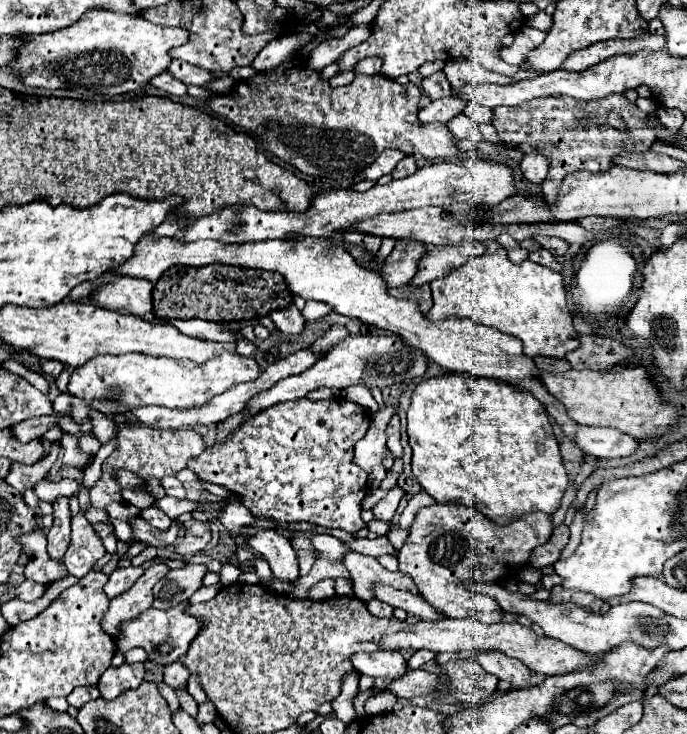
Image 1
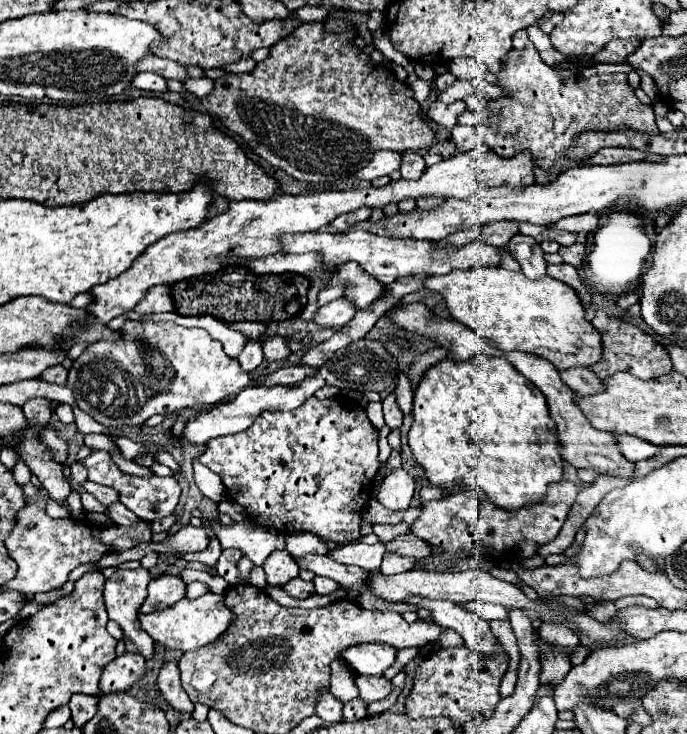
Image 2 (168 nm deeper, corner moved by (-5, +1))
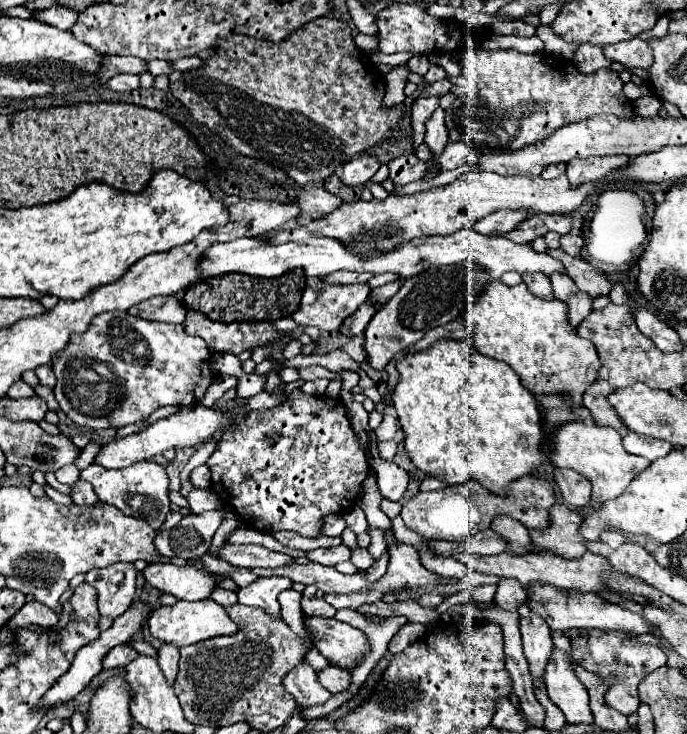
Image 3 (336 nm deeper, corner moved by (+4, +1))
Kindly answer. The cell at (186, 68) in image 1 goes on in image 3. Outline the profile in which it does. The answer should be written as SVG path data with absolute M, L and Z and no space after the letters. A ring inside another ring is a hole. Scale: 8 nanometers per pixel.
M112 55L112 57L104 57L102 61L102 71L98 73L98 77L106 83L110 77L120 75L120 73L146 73L148 71L148 63L142 61L140 57L120 57L120 55Z

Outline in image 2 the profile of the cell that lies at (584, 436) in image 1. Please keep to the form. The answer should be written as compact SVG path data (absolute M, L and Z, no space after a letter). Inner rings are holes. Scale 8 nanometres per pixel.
M623 435L619 437L619 449L633 463L651 459L659 451L657 445L651 445L649 441L643 441L641 437L623 437Z

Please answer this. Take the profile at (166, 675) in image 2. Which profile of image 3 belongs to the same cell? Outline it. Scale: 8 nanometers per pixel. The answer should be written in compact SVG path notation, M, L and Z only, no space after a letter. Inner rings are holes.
M164 643L162 649L158 651L158 665L170 685L174 685L174 675L178 675L178 659L180 659L180 653L176 645Z

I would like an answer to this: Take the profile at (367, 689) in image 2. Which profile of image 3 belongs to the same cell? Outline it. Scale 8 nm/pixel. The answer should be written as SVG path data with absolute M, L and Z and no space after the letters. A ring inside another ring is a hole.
M326 667L318 673L318 681L330 691L330 693L342 693L350 689L350 671L338 669L338 667Z

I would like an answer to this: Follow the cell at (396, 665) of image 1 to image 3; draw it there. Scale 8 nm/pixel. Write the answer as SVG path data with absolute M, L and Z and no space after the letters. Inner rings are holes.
M308 617L316 649L342 669L358 667L370 653L370 643L360 629L328 617Z

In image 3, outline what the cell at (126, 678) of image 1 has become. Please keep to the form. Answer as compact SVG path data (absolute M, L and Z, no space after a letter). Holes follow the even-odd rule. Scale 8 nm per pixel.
M124 643L124 645L118 645L118 647L114 647L112 651L106 653L106 657L102 659L102 667L106 671L110 671L110 669L124 669L136 657L138 657L138 653L130 647L130 643Z

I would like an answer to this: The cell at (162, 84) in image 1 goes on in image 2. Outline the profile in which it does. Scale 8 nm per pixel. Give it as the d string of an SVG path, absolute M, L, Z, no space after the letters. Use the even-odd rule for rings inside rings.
M137 73L133 77L131 85L137 89L145 89L145 91L167 91L165 79L155 75L155 73Z

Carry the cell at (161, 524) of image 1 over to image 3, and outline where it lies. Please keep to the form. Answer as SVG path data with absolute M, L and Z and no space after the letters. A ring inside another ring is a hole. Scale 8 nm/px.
M140 461L140 463L134 463L130 467L121 469L105 469L96 464L90 464L86 469L80 472L81 479L92 484L96 495L102 499L102 503L108 503L108 505L114 505L118 507L122 513L126 515L134 515L134 517L142 517L144 521L148 521L150 527L158 529L162 523L164 523L164 517L168 513L168 475L166 475L166 469L158 463L152 463L152 461ZM136 495L142 495L146 497L144 501L150 501L154 505L156 501L156 509L148 509L148 503L146 507L140 507L140 509L134 509L132 507L132 497Z

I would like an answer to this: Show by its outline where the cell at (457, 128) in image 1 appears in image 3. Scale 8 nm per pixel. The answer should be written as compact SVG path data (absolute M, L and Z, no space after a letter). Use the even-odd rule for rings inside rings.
M448 141L442 157L440 157L440 165L442 169L456 169L458 165L470 163L476 159L476 153L462 141Z

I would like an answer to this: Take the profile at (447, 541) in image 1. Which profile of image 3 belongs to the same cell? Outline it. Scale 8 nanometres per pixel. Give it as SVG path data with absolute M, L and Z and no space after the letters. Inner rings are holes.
M522 477L510 484L505 496L494 495L486 491L478 481L466 481L456 487L446 487L440 491L418 493L402 507L402 519L408 529L422 535L424 539L442 539L442 541L466 541L470 535L490 529L492 521L498 515L510 515L512 519L522 521L528 529L544 531L550 525L550 507L556 503L556 487L548 479L540 477Z

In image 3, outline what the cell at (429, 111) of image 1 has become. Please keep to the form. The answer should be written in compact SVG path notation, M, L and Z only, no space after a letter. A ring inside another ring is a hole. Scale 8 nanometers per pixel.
M418 97L412 103L412 127L414 127L414 145L420 145L426 131L426 121L432 117L438 107L438 97Z

